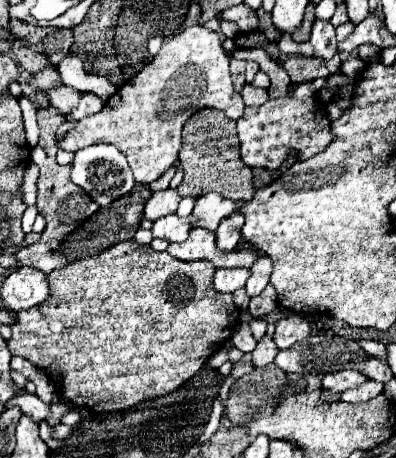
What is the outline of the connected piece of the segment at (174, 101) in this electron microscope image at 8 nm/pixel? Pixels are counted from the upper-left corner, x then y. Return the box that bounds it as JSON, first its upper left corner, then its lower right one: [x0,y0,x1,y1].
[57,24,244,184]

